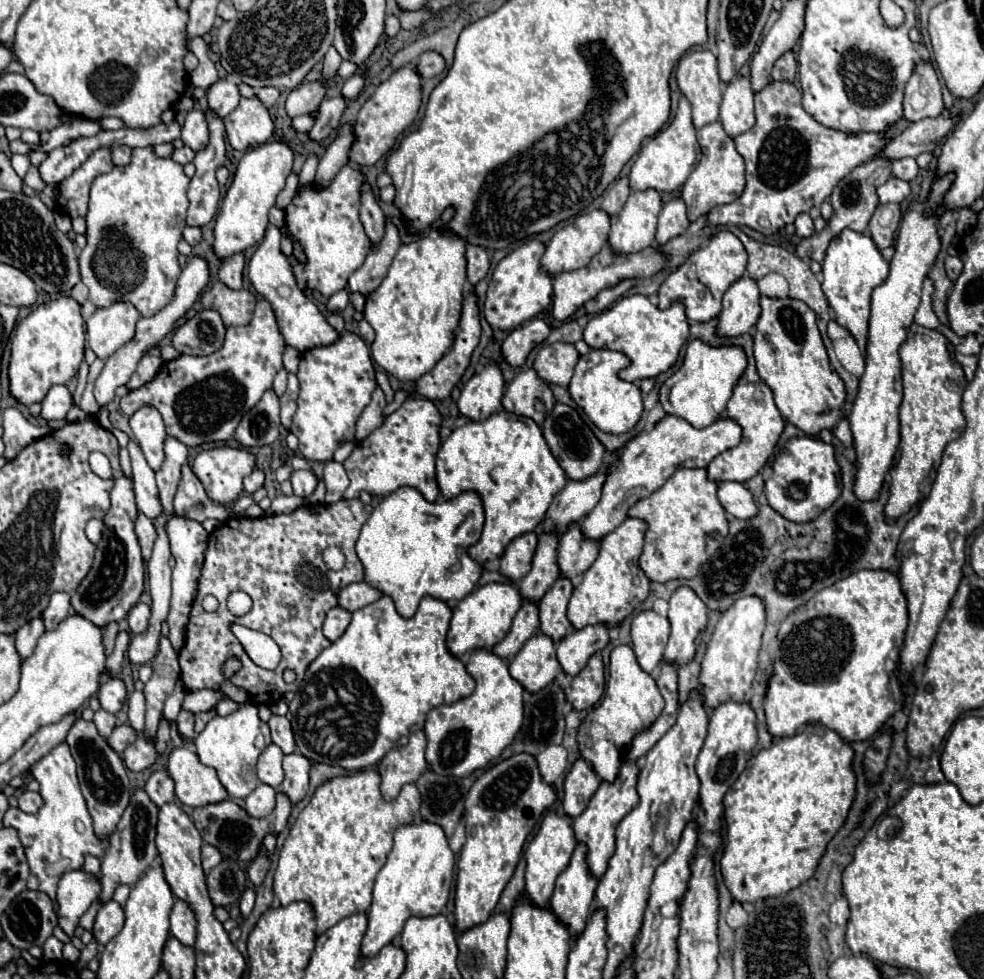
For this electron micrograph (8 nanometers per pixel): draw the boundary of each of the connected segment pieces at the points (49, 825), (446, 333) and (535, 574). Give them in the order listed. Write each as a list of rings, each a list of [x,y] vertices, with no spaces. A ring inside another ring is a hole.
[[[67,743],[57,745],[41,761],[37,761],[31,767],[31,775],[41,783],[43,807],[35,814],[22,814],[18,807],[9,807],[3,817],[3,826],[15,827],[19,831],[19,839],[25,847],[33,879],[27,883],[27,889],[43,891],[53,899],[61,875],[67,871],[83,869],[83,861],[87,855],[101,859],[105,855],[109,839],[99,839],[93,831],[93,819],[81,795],[75,761],[69,753]]]
[[[447,209],[443,217],[417,241],[409,245],[401,245],[397,255],[393,257],[393,263],[389,267],[387,277],[383,283],[367,295],[365,303],[365,319],[375,329],[375,341],[371,345],[371,355],[379,367],[383,367],[387,373],[397,377],[399,381],[417,381],[421,375],[431,371],[435,363],[449,351],[453,345],[455,329],[459,325],[461,317],[461,289],[467,281],[467,259],[465,259],[465,241],[453,233],[439,233],[437,227],[445,225],[453,215],[453,209]]]
[[[539,533],[539,545],[533,555],[533,567],[523,577],[519,585],[519,593],[523,599],[531,599],[537,603],[559,579],[559,565],[557,565],[557,535],[555,533]]]

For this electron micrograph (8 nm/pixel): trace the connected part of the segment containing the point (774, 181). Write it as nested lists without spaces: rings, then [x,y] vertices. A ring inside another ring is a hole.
[[[771,81],[763,91],[759,91],[755,95],[755,119],[755,125],[747,133],[741,133],[733,139],[737,153],[745,161],[747,185],[733,203],[719,205],[709,213],[711,225],[745,225],[763,235],[773,235],[787,223],[793,223],[799,213],[819,207],[831,195],[839,179],[851,173],[857,165],[877,157],[889,141],[885,133],[843,133],[821,125],[801,107],[801,91],[793,83]]]

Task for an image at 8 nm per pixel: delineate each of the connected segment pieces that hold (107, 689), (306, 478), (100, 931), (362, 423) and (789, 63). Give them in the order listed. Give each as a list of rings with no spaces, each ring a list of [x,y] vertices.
[[[117,677],[105,681],[105,683],[99,687],[97,697],[99,697],[99,703],[101,703],[101,707],[103,707],[105,711],[117,713],[117,711],[123,707],[125,699],[127,699],[125,683],[123,683],[121,679],[117,679]]]
[[[293,471],[291,483],[293,483],[293,493],[297,497],[309,497],[317,487],[317,477],[313,471]]]
[[[109,901],[104,904],[98,911],[93,923],[93,937],[99,945],[105,945],[107,941],[111,941],[125,923],[125,913],[116,901]]]
[[[377,387],[375,391],[373,391],[373,399],[371,399],[371,403],[363,409],[363,413],[359,415],[359,419],[357,419],[357,433],[355,433],[355,443],[361,443],[371,431],[375,431],[377,427],[381,427],[383,425],[383,421],[381,421],[381,409],[385,407],[385,395],[383,395],[383,391]]]
[[[787,51],[775,61],[771,77],[775,81],[793,81],[795,75],[797,75],[797,61],[795,61],[793,51]]]

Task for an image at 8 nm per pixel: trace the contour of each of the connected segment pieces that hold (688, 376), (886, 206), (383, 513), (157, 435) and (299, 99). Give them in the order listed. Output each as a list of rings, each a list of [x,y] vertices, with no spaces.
[[[695,339],[687,345],[683,365],[659,387],[659,405],[667,415],[683,417],[693,427],[703,429],[723,417],[727,399],[747,367],[747,357],[741,347],[709,347]]]
[[[879,203],[875,215],[869,221],[869,233],[879,249],[893,245],[895,233],[901,223],[901,205],[899,203]]]
[[[401,487],[383,497],[360,531],[355,549],[365,569],[365,583],[389,595],[405,619],[415,615],[425,595],[459,601],[473,591],[481,575],[481,565],[467,555],[467,549],[479,541],[481,529],[483,505],[477,493],[465,491],[455,499],[429,503],[419,491]]]
[[[143,407],[131,417],[129,423],[131,423],[135,439],[139,441],[141,449],[143,449],[143,455],[145,455],[149,467],[153,471],[159,471],[159,467],[163,465],[163,459],[165,459],[163,443],[167,437],[159,411],[155,411],[153,407]]]
[[[303,83],[289,91],[285,111],[291,119],[299,115],[307,115],[319,107],[323,97],[325,97],[323,83]]]

